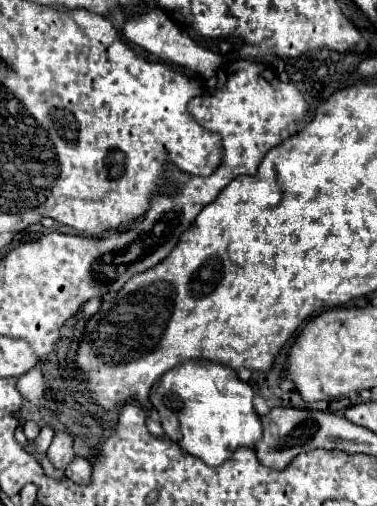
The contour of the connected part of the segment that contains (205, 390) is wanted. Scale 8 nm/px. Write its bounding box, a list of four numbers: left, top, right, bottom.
[149,362,263,466]

